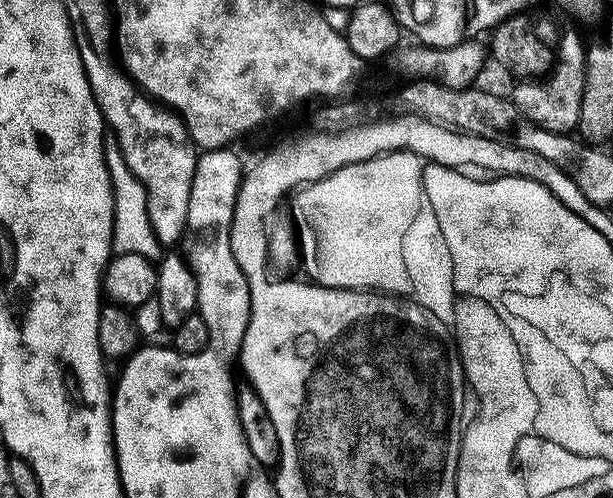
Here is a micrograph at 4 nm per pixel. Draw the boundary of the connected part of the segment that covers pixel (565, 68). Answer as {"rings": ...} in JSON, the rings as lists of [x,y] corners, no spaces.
{"rings":[[[572,32],[561,37],[556,48],[556,63],[549,75],[537,82],[515,83],[515,88],[509,89],[508,95],[516,110],[520,110],[520,114],[536,126],[544,130],[570,134],[578,128],[585,77],[586,48],[578,41],[577,34]]]}

